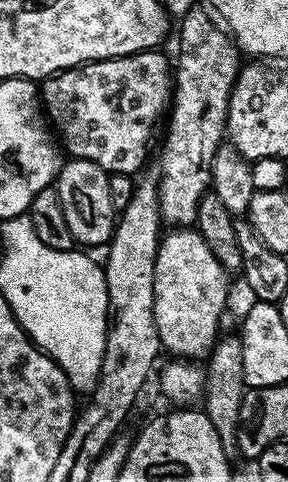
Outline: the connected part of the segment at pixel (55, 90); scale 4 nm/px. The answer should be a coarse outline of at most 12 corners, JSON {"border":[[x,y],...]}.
{"border":[[159,50],[56,72],[41,103],[68,157],[144,167],[173,100]]}

